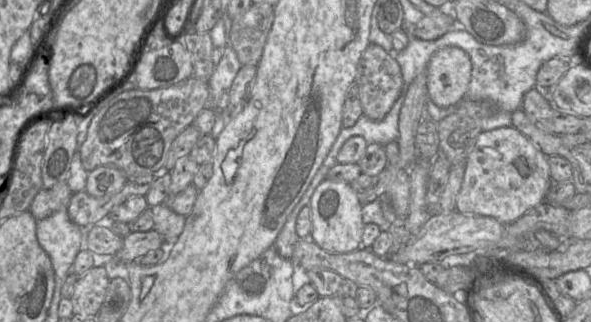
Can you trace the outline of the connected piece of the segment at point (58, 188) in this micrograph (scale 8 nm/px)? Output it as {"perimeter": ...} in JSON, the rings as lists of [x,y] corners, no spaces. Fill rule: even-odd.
{"perimeter":[[[61,182],[49,189],[41,189],[33,199],[29,208],[30,213],[38,221],[53,213],[67,209],[72,191],[66,182]]]}

